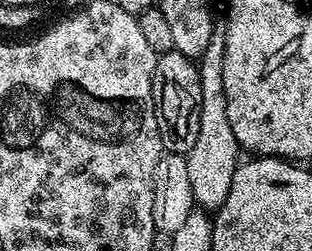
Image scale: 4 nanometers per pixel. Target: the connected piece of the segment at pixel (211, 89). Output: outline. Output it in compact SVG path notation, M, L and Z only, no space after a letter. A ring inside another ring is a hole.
M216 21L213 36L209 36L209 48L197 59L201 80L201 104L199 105L199 131L193 148L185 156L189 164L189 188L195 197L196 207L214 212L225 204L229 184L233 184L233 172L241 161L241 147L233 128L229 128L229 112L225 112L225 28L226 21Z

